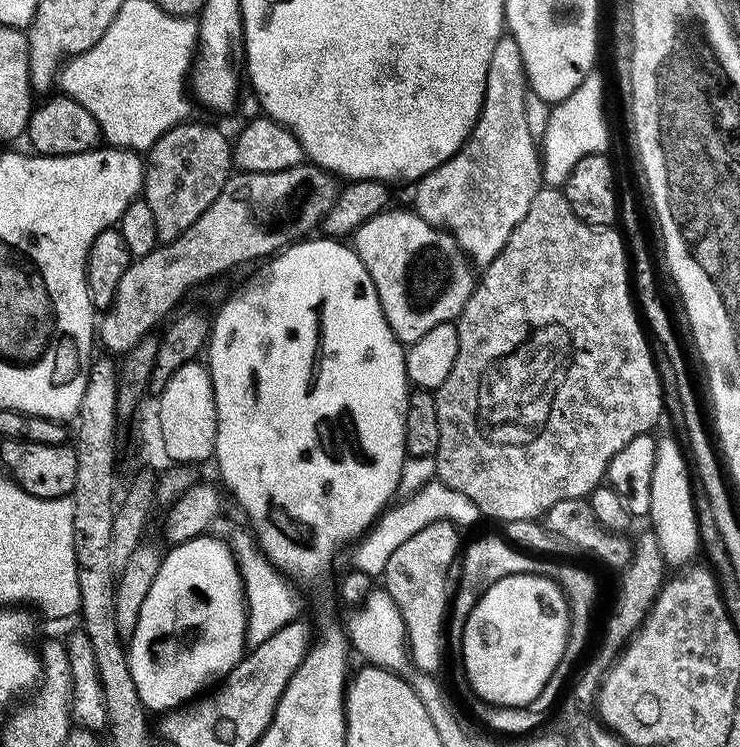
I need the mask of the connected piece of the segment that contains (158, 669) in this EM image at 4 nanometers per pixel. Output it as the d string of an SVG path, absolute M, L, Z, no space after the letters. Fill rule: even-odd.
M205 534L190 542L173 544L167 550L169 552L163 553L160 562L158 578L154 578L154 586L150 586L150 594L146 594L146 602L142 602L142 610L138 614L138 626L134 626L134 634L126 644L130 678L134 678L134 686L138 686L138 698L142 698L144 707L152 714L171 712L195 701L201 694L207 693L213 686L219 685L225 676L229 676L246 655L244 639L248 629L248 609L244 603L244 583L240 577L240 568L236 565L236 555L232 553L231 547L225 541L223 544L222 541L215 540L212 534Z

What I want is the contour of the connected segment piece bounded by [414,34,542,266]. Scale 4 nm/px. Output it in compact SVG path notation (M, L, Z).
M505 34L500 37L498 46L494 46L494 54L490 57L484 105L467 142L454 156L442 162L442 166L427 172L415 185L414 211L433 228L452 233L460 249L476 266L487 266L498 258L514 226L526 218L526 210L530 210L530 202L534 202L534 194L538 194L542 186L542 156L538 151L538 141L530 136L529 127L526 126L526 96L529 91L518 42L514 42L511 34Z

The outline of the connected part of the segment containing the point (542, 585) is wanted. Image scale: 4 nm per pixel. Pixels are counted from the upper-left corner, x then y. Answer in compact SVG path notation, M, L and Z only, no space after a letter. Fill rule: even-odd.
M514 574L494 582L466 618L464 633L458 642L458 648L464 655L464 672L468 675L469 686L488 706L524 708L527 704L534 704L546 682L550 682L550 674L554 674L558 662L562 662L571 622L568 598L552 577Z

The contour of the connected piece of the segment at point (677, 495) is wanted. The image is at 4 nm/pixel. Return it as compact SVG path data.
M661 435L656 442L654 474L650 478L650 510L647 519L652 520L650 528L655 532L662 546L665 565L687 566L697 559L701 551L700 527L696 521L696 507L692 501L692 477L688 471L688 462L681 441L675 435L667 435L664 437Z

